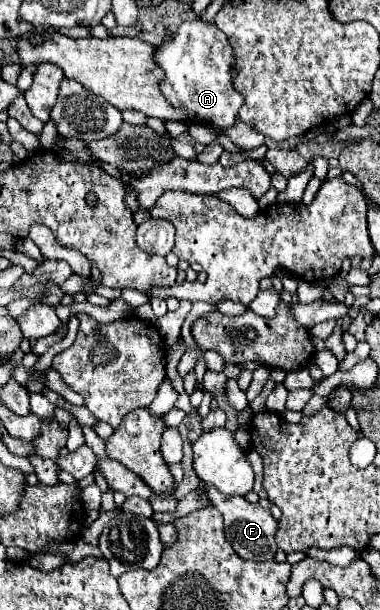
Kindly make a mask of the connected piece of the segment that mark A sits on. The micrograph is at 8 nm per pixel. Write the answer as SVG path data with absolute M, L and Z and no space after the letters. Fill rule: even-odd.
M203 17L181 23L177 31L167 35L167 39L155 49L153 61L165 71L165 79L159 83L163 97L175 109L191 113L187 121L199 121L219 129L235 125L237 113L243 105L243 95L233 87L237 75L235 53L227 35L221 33L215 23L209 23Z

